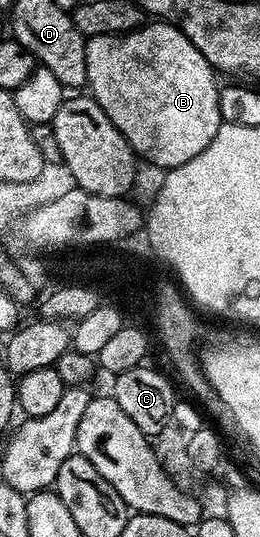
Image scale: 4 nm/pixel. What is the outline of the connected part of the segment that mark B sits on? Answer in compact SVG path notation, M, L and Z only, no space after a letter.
M151 20L127 34L106 34L87 39L85 52L87 86L90 97L113 120L140 159L163 166L164 171L193 160L197 152L209 148L209 140L217 136L224 120L219 107L220 83L215 82L215 67L197 52L193 43L176 26L162 20Z

